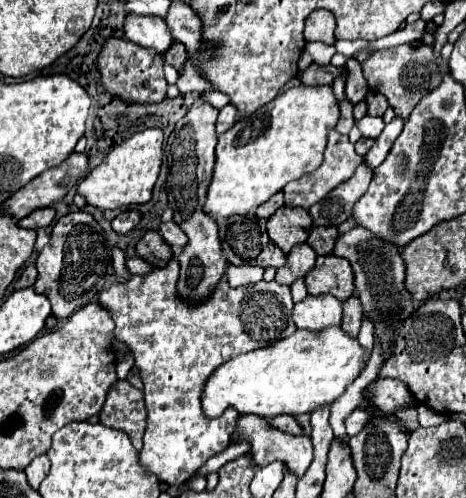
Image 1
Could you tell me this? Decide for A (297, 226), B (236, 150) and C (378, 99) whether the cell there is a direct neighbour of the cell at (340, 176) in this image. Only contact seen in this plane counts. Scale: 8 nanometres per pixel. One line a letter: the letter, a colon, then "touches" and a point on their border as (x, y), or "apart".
A: touches (297, 206)
B: touches (318, 167)
C: apart

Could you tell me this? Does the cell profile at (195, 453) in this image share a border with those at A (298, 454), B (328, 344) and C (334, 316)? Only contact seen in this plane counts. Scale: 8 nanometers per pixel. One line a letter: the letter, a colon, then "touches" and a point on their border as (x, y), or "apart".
A: touches (234, 429)
B: touches (227, 361)
C: touches (292, 318)

